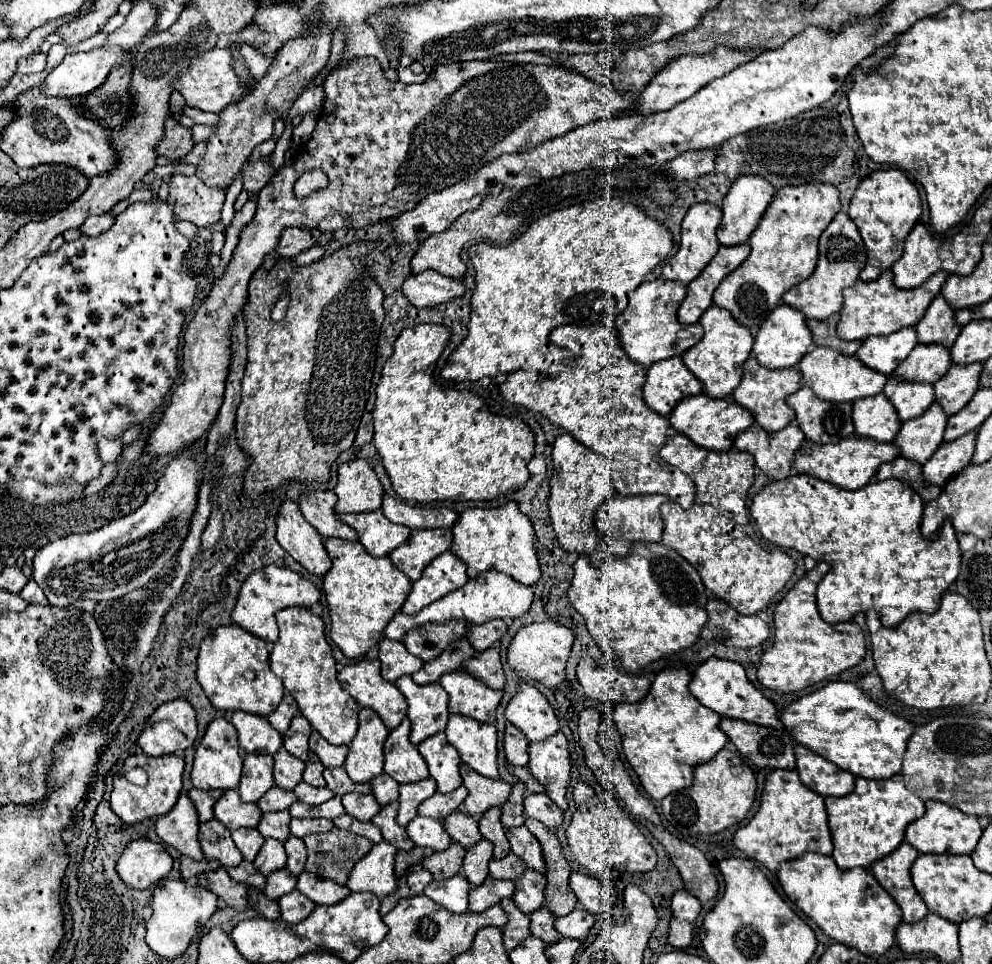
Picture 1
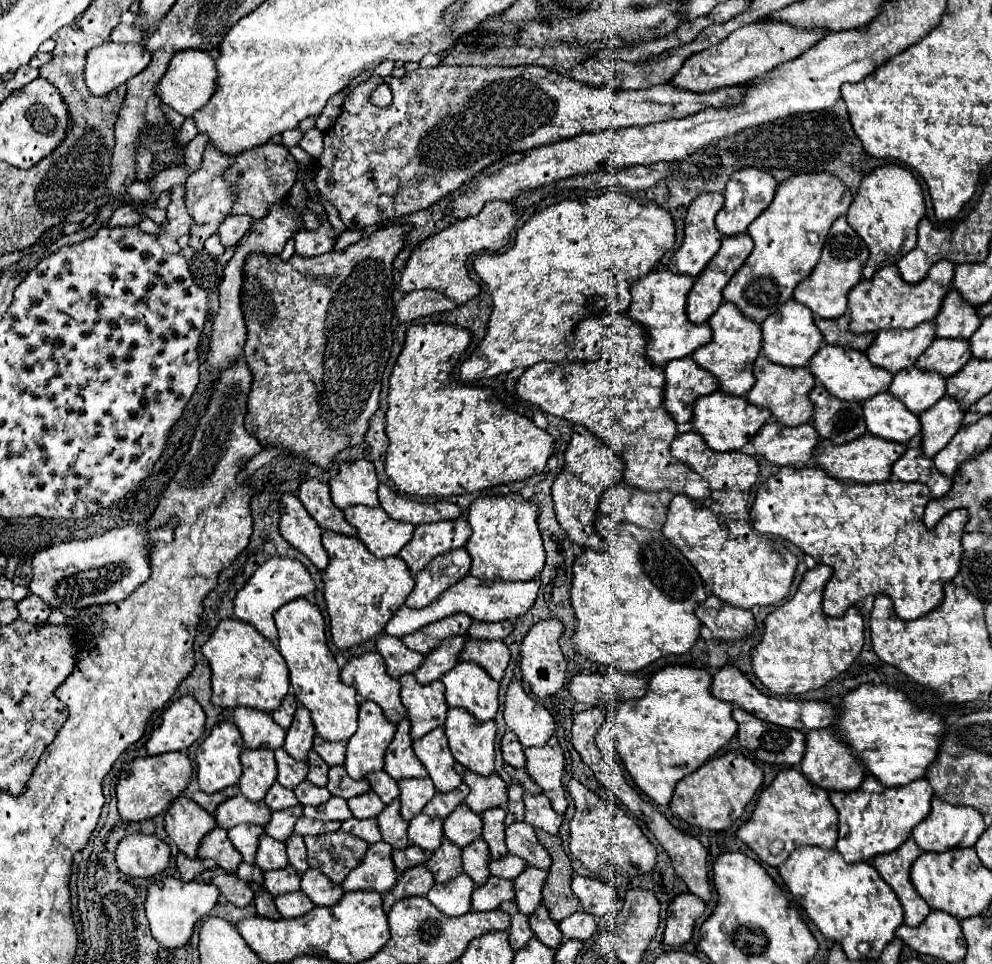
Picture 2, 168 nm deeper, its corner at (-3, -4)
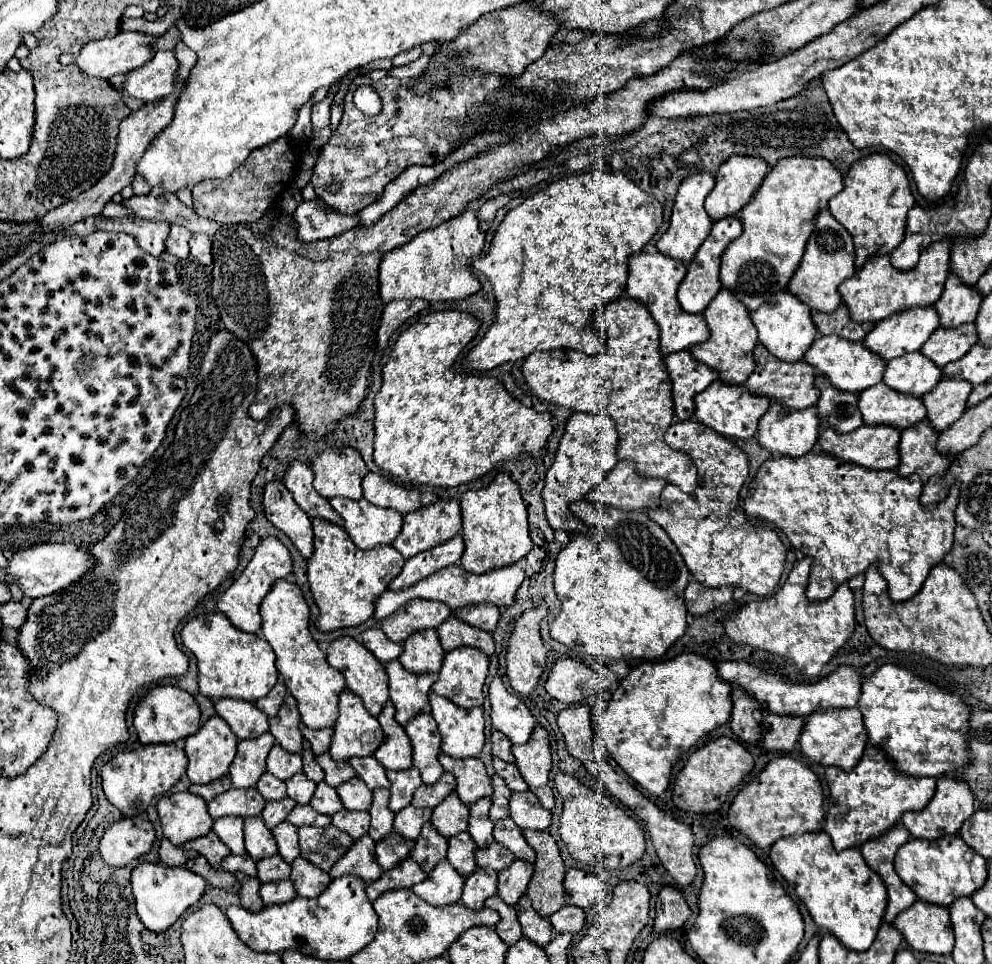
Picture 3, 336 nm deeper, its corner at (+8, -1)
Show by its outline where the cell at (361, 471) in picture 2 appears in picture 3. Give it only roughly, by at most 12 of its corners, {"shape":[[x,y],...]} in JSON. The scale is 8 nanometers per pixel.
{"shape":[[326,448],[312,460],[320,496],[362,498],[358,450]]}

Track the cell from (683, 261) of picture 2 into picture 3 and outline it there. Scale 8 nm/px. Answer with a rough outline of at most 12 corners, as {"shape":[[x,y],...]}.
{"shape":[[710,172],[680,184],[660,252],[690,262],[712,220],[704,198]]}

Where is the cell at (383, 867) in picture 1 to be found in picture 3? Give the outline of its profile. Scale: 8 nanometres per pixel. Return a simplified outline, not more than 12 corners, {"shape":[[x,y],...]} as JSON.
{"shape":[[368,834],[330,868],[332,878],[354,874],[374,882],[382,874]]}

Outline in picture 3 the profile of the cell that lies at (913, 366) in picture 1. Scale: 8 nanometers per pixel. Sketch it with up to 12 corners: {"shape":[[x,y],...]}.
{"shape":[[976,324],[940,326],[922,346],[936,366],[976,344]]}

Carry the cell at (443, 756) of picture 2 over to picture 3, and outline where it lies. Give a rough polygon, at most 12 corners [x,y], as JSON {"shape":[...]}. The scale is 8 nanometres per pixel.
{"shape":[[430,714],[406,726],[414,766],[424,784],[434,784],[444,768],[438,762],[440,734]]}

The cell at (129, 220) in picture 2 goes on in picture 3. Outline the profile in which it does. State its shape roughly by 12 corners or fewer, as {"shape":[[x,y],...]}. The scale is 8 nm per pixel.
{"shape":[[154,186],[124,200],[134,216],[214,236],[222,228],[196,216],[176,194]]}

